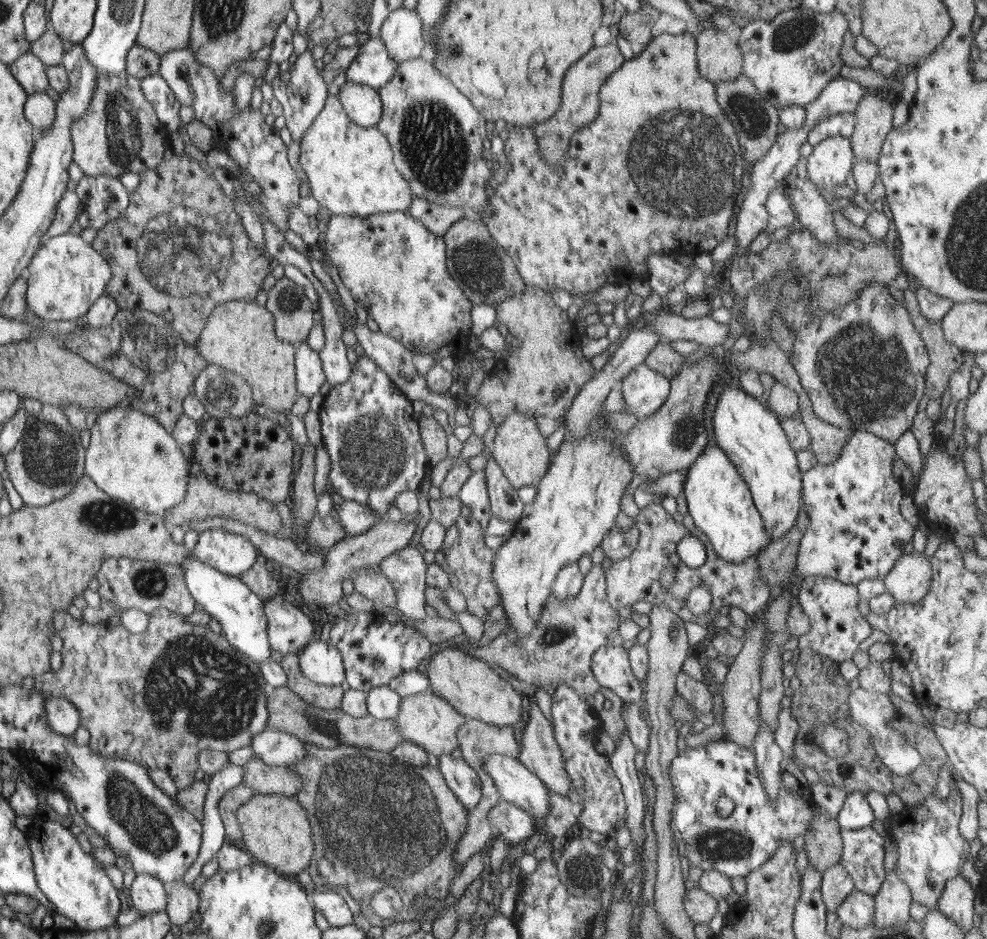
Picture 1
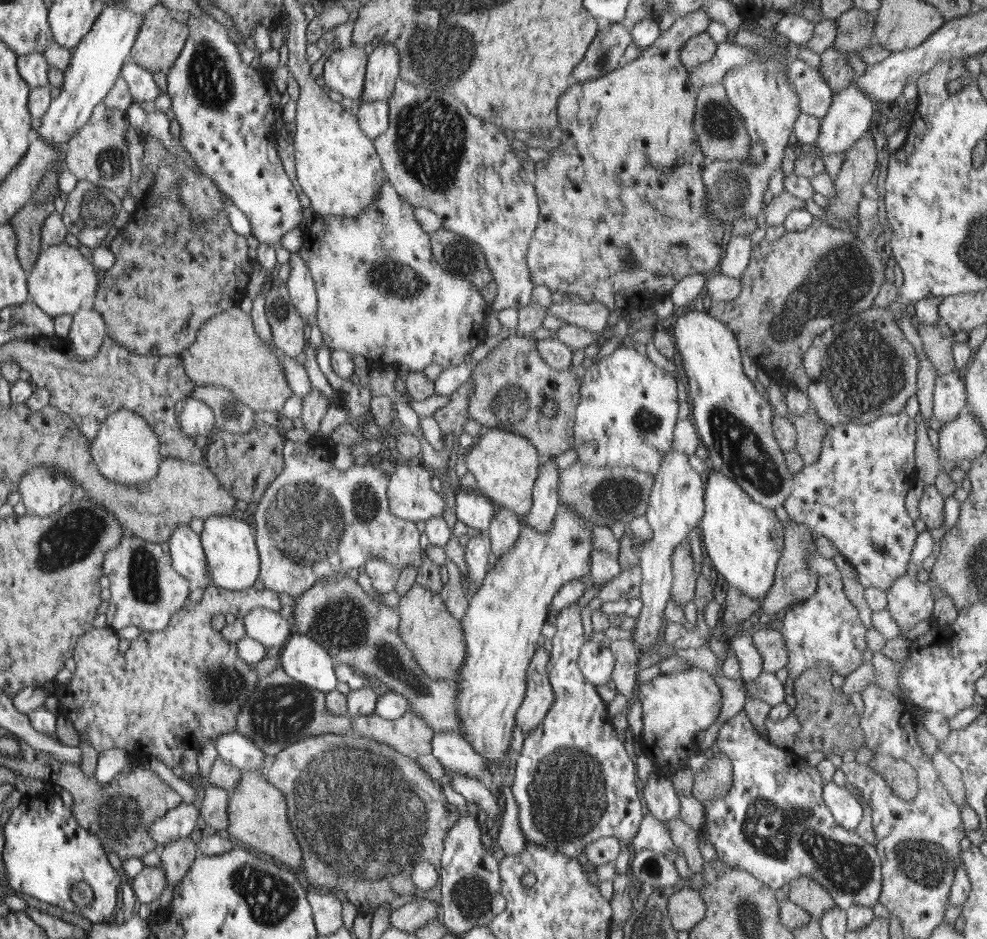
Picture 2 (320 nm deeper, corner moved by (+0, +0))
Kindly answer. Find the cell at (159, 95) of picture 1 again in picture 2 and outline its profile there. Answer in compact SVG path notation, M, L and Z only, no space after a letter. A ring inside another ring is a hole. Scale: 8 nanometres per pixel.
M129 60L121 69L120 76L127 82L132 98L136 102L155 100L161 93L157 81L153 78L153 73Z

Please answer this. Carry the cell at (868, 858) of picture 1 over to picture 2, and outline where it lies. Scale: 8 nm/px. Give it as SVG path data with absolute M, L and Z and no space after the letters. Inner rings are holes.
M744 709L720 727L716 745L732 761L734 780L724 798L702 803L705 825L699 833L699 843L701 839L708 840L716 849L718 859L747 871L772 890L782 888L796 877L810 877L830 893L840 908L847 909L852 905L873 907L879 902L881 858L875 846L857 832L846 830L835 822L822 799L822 776L817 768L800 768L802 764L798 760L802 760L802 755L796 758L758 736Z

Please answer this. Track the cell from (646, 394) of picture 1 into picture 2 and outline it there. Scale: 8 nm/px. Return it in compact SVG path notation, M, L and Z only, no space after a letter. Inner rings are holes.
M629 342L617 347L612 354L604 357L596 362L585 364L585 374L581 378L580 385L580 402L575 412L575 423L574 423L574 444L573 448L576 450L577 460L582 464L591 464L598 468L599 466L633 466L640 472L651 474L652 477L658 472L660 468L660 462L665 457L665 454L671 450L672 441L674 438L673 432L675 424L678 421L678 386L676 385L676 379L664 369L664 367L658 367L654 362L650 361L646 355L640 354Z

